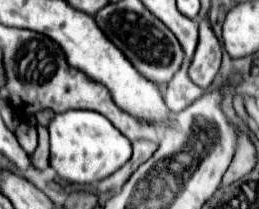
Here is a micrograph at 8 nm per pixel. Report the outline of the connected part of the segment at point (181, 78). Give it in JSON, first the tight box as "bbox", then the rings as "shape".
{"bbox":[166,60,204,112],"shape":[[[184,60],[182,68],[174,74],[174,78],[166,86],[166,104],[172,108],[172,112],[180,112],[204,92],[194,82],[190,82],[188,68],[190,68],[190,60]]]}

